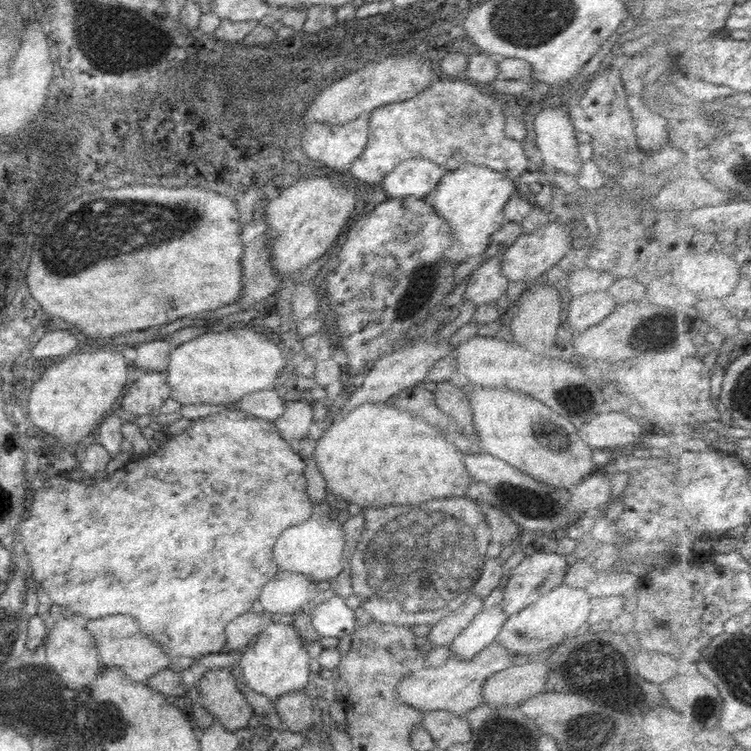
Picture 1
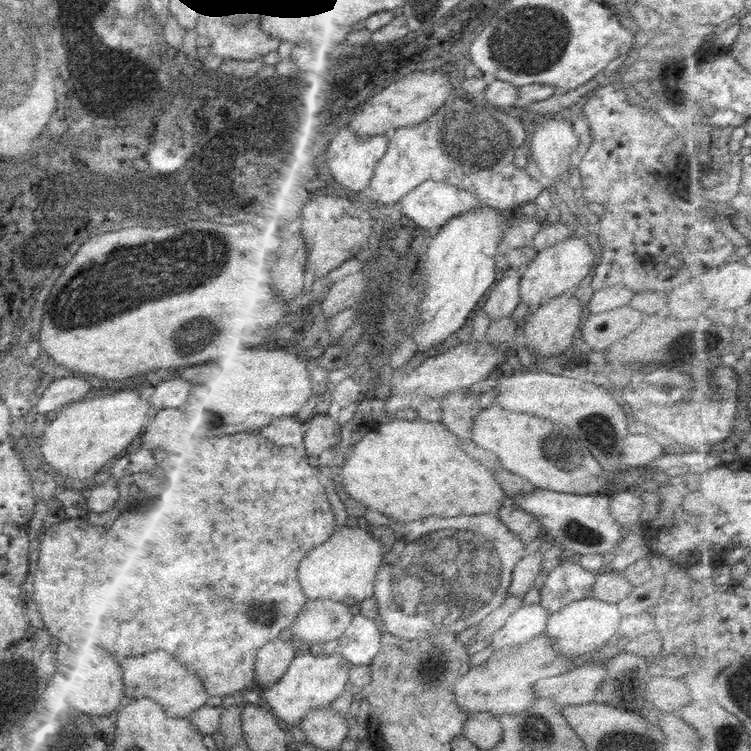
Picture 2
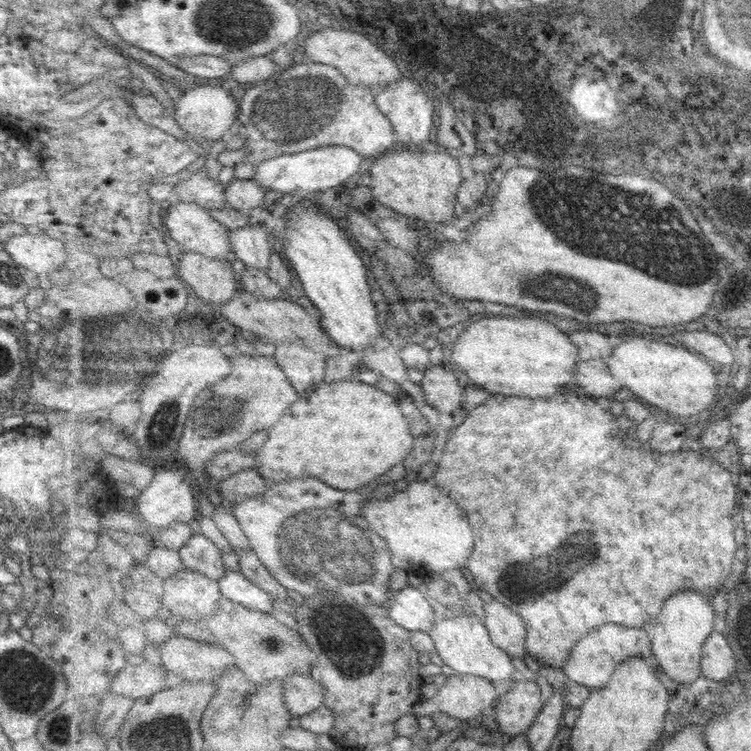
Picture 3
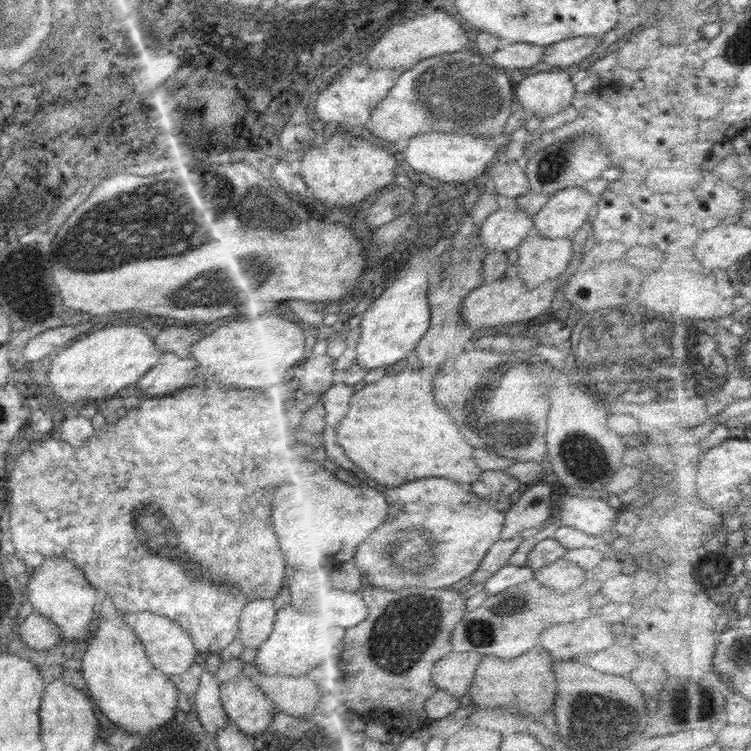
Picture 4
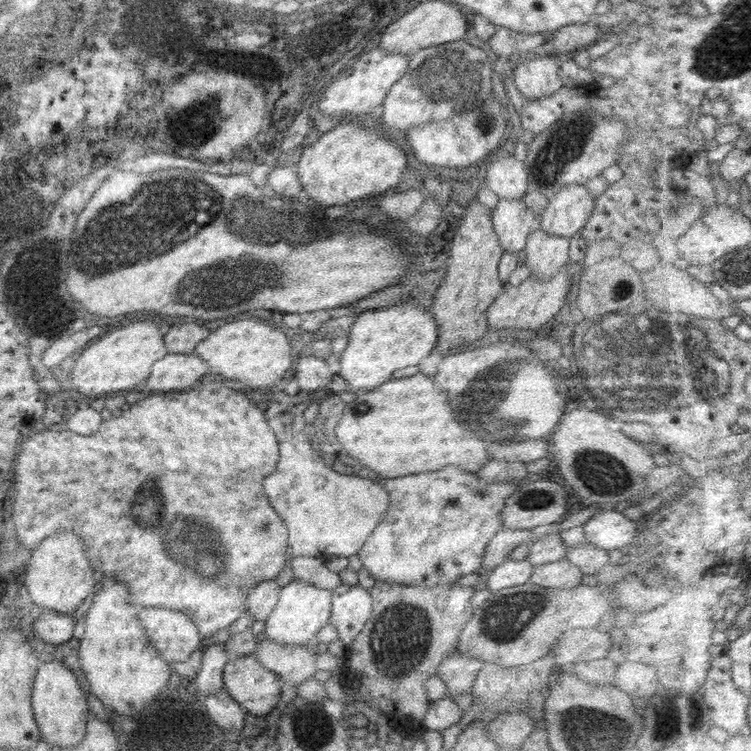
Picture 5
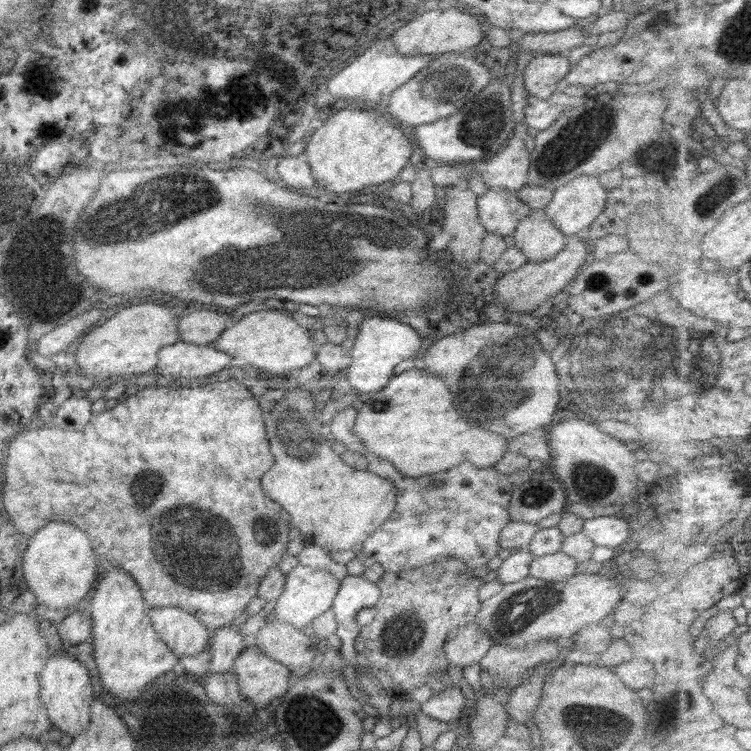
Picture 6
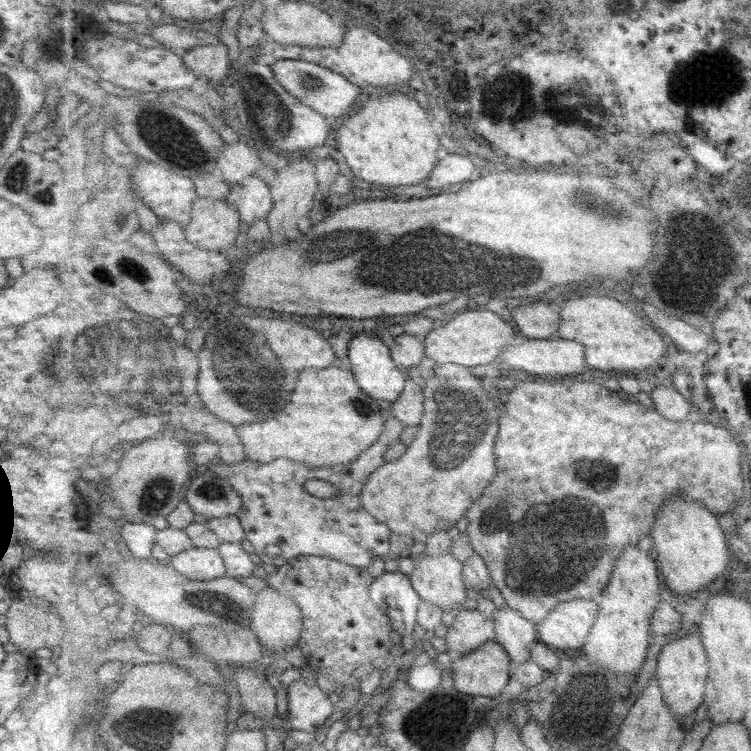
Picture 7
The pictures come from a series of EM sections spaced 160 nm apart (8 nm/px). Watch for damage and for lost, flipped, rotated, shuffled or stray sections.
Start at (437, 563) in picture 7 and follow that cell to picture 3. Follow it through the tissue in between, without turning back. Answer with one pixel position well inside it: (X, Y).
(464, 644)

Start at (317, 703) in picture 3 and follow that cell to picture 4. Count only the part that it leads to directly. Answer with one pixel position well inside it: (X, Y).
(453, 672)

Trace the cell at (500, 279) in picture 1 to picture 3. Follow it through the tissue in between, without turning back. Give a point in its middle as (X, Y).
(251, 244)

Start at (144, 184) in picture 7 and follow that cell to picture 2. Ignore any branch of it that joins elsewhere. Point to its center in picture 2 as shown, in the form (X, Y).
(557, 270)

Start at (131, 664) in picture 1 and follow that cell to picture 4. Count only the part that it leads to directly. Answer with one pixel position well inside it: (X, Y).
(169, 650)

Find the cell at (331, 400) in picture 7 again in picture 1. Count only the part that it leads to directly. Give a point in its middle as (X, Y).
(371, 457)

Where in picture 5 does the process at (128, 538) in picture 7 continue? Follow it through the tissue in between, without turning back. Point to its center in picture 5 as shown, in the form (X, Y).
(607, 530)

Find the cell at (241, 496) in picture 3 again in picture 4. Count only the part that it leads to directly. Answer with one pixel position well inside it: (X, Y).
(492, 485)

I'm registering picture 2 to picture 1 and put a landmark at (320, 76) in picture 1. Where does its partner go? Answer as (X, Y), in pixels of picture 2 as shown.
(331, 108)

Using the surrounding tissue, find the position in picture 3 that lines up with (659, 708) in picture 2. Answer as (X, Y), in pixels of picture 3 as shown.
(126, 700)

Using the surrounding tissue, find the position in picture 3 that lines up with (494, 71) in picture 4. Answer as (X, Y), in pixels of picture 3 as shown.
(266, 79)

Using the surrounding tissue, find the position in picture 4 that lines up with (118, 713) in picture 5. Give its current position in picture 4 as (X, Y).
(125, 715)

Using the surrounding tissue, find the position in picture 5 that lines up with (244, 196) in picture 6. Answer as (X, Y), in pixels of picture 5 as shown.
(237, 205)

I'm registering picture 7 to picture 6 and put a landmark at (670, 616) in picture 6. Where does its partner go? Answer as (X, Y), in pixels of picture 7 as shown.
(80, 616)

